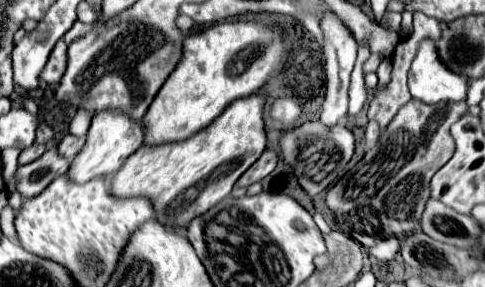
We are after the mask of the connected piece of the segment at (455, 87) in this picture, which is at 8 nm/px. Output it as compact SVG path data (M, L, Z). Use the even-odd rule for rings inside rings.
M426 41L420 45L420 51L408 71L408 87L412 97L422 103L458 103L466 99L468 79L446 71L434 51L434 43Z

